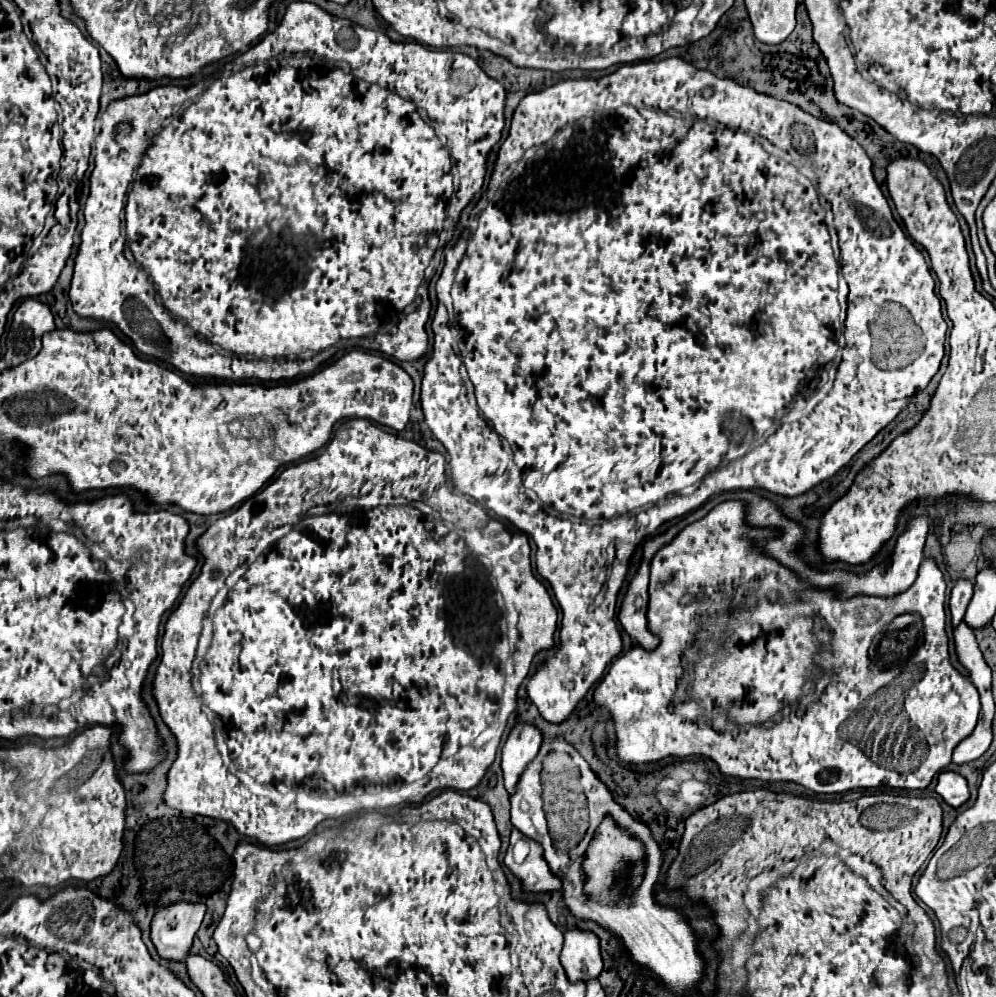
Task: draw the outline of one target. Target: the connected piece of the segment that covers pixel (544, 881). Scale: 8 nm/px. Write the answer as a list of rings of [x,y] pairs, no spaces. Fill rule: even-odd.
[[[534,840],[530,842],[530,854],[522,864],[516,864],[510,856],[506,858],[506,866],[522,880],[522,888],[528,892],[550,892],[560,890],[560,876],[552,874],[548,870],[548,864],[544,862],[544,850],[540,850],[540,844]]]

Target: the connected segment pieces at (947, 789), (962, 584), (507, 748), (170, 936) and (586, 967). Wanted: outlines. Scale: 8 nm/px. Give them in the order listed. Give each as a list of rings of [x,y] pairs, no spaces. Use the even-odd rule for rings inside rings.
[[[942,772],[938,776],[938,786],[936,786],[938,794],[946,800],[946,804],[958,808],[962,806],[968,798],[970,798],[970,790],[968,790],[968,782],[964,776],[956,774],[956,772]]]
[[[966,578],[956,580],[956,584],[952,588],[952,594],[950,594],[950,602],[948,602],[954,626],[958,626],[962,622],[970,598],[972,598],[972,582],[968,582]]]
[[[516,722],[502,748],[502,772],[504,786],[512,794],[514,786],[526,768],[526,764],[538,754],[542,744],[542,732],[530,722]]]
[[[176,900],[160,904],[150,922],[150,940],[158,954],[168,960],[184,960],[204,914],[206,906],[202,902]]]
[[[566,930],[560,962],[570,980],[596,978],[602,970],[598,936],[590,930]]]

